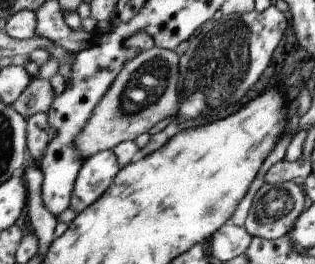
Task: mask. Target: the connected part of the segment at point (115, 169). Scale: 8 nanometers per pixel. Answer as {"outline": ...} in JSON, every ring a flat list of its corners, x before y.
{"outline":[[113,149,98,152,85,159,76,180,71,210,78,214,95,204,113,184,121,169,119,158,115,156]]}

